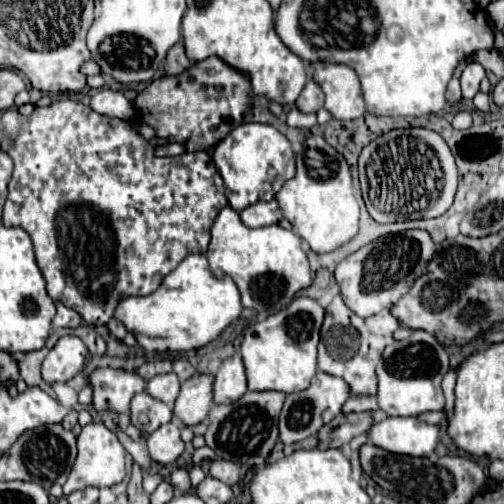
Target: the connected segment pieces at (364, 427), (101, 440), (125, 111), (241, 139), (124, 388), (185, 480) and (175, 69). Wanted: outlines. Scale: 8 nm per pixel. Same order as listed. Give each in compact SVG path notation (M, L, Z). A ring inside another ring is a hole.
M350 412L338 414L330 424L324 424L318 432L318 448L340 448L354 436L368 432L384 416L380 412Z
M88 424L82 428L80 436L78 436L78 458L76 464L68 476L68 482L64 484L64 496L76 492L76 490L84 490L88 486L94 488L110 488L118 482L124 480L126 476L126 468L124 468L124 458L126 458L126 450L122 448L122 444L118 442L116 434L112 430L108 430L104 424Z
M110 88L98 90L90 100L90 108L94 112L110 116L110 118L120 118L120 120L132 120L134 118L132 104L124 98L122 92L116 92Z
M240 124L222 140L212 154L212 160L222 174L224 186L226 186L226 198L230 206L240 212L250 204L256 204L260 200L272 200L276 192L282 188L290 176L294 176L296 166L294 166L294 152L288 142L288 138L278 132L274 126L268 124Z
M96 368L86 374L88 384L92 388L92 406L98 412L116 412L116 414L130 414L130 400L134 394L146 390L146 380L140 378L136 372L120 370L120 368Z
M176 468L170 476L170 482L180 488L180 490L190 490L190 476L188 476L188 468Z
M178 42L178 44L174 44L172 48L170 48L170 52L168 52L168 56L166 56L166 74L174 74L174 76L178 76L178 72L184 72L188 66L190 66L192 62L188 60L188 56L186 56L186 52L184 52L184 44L182 42Z

